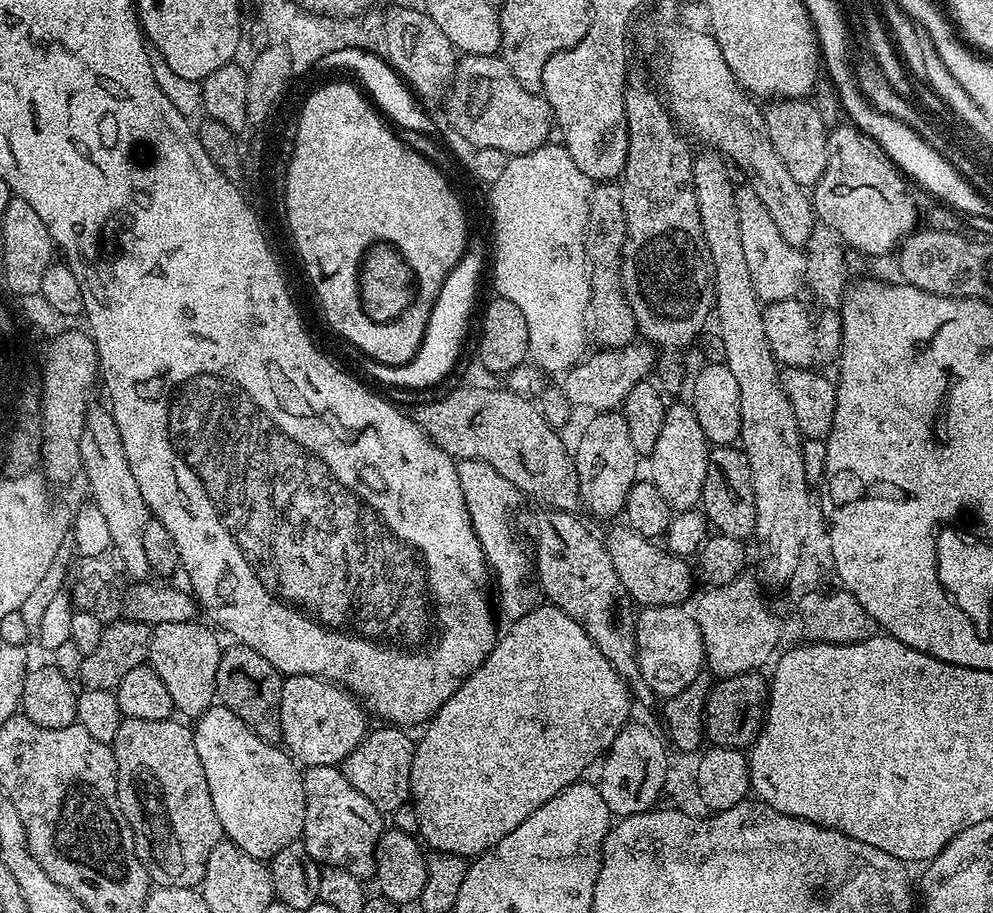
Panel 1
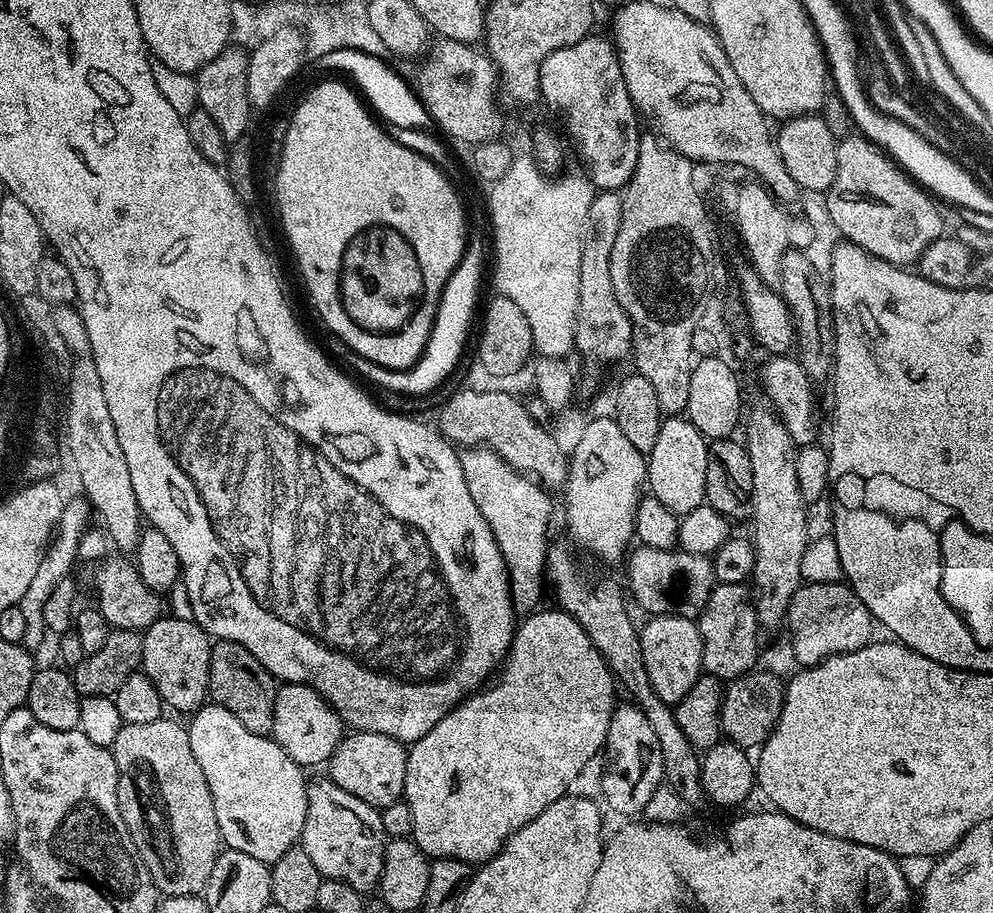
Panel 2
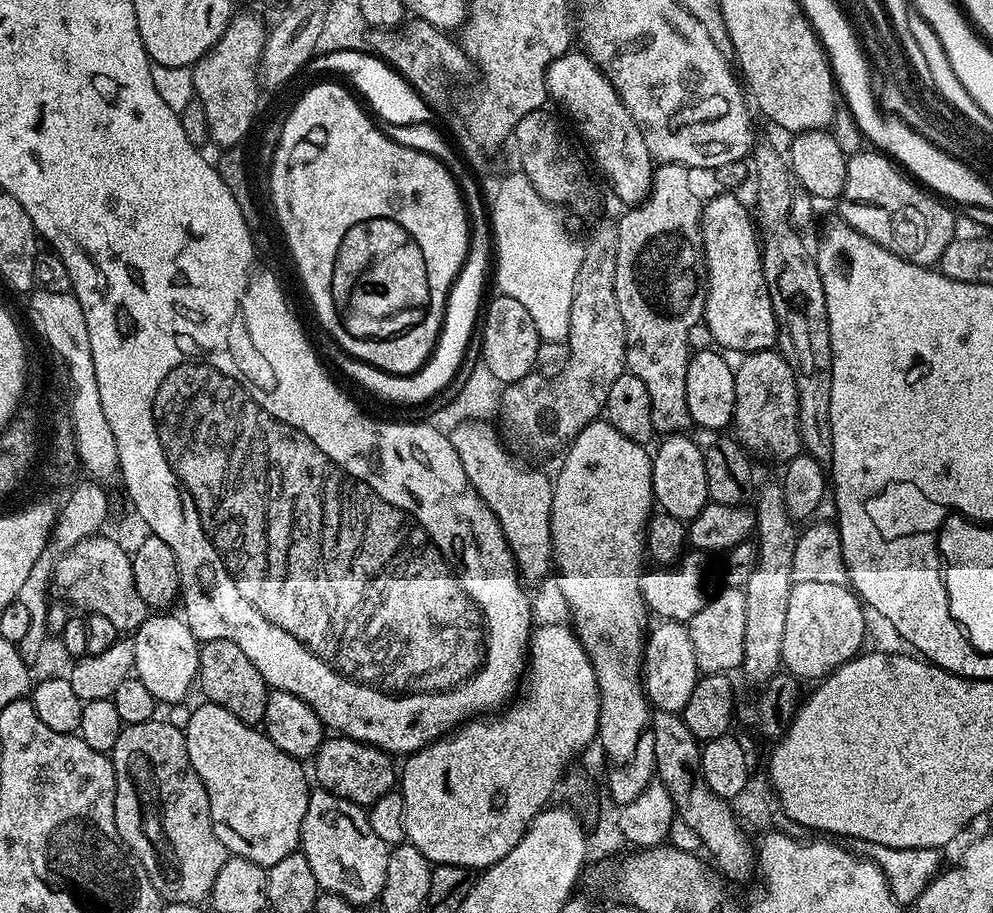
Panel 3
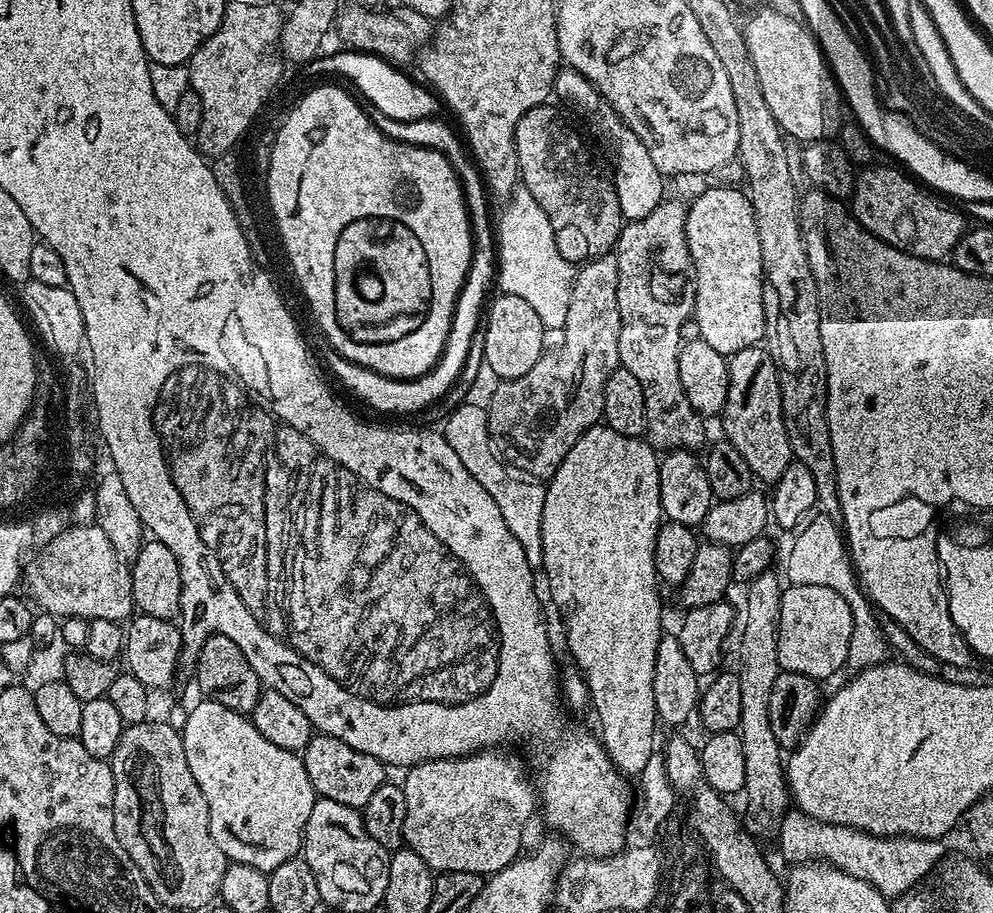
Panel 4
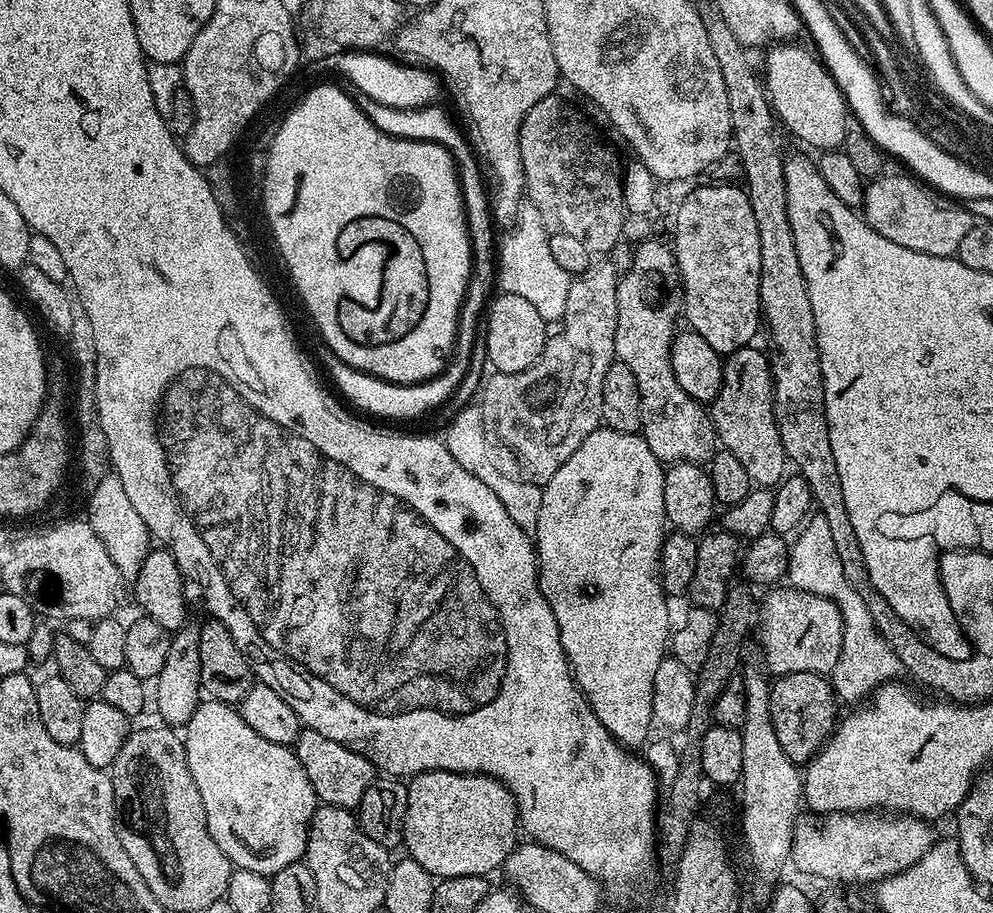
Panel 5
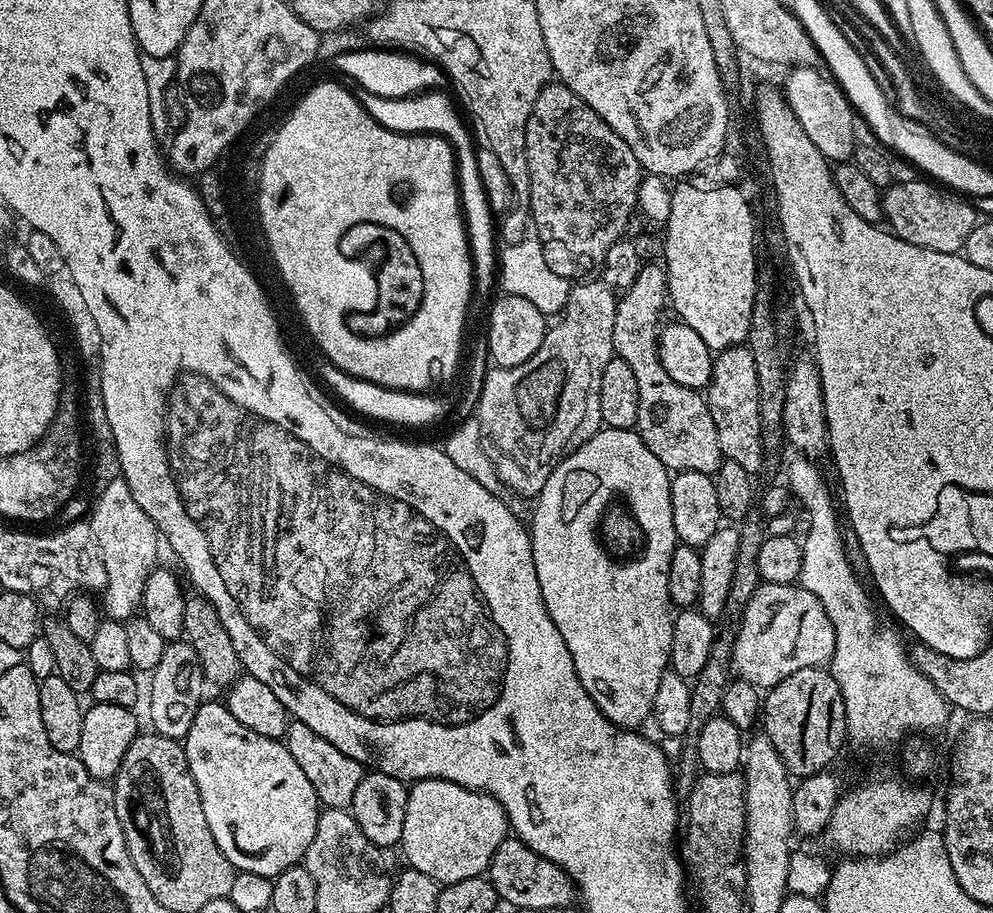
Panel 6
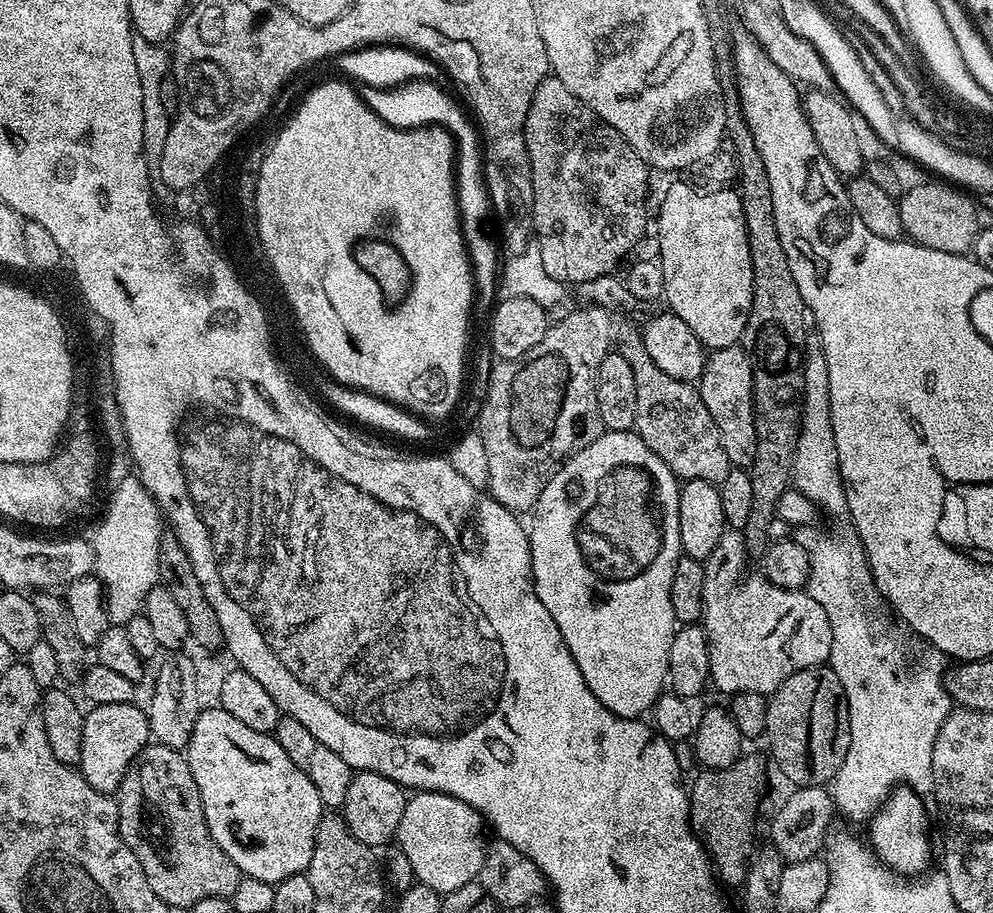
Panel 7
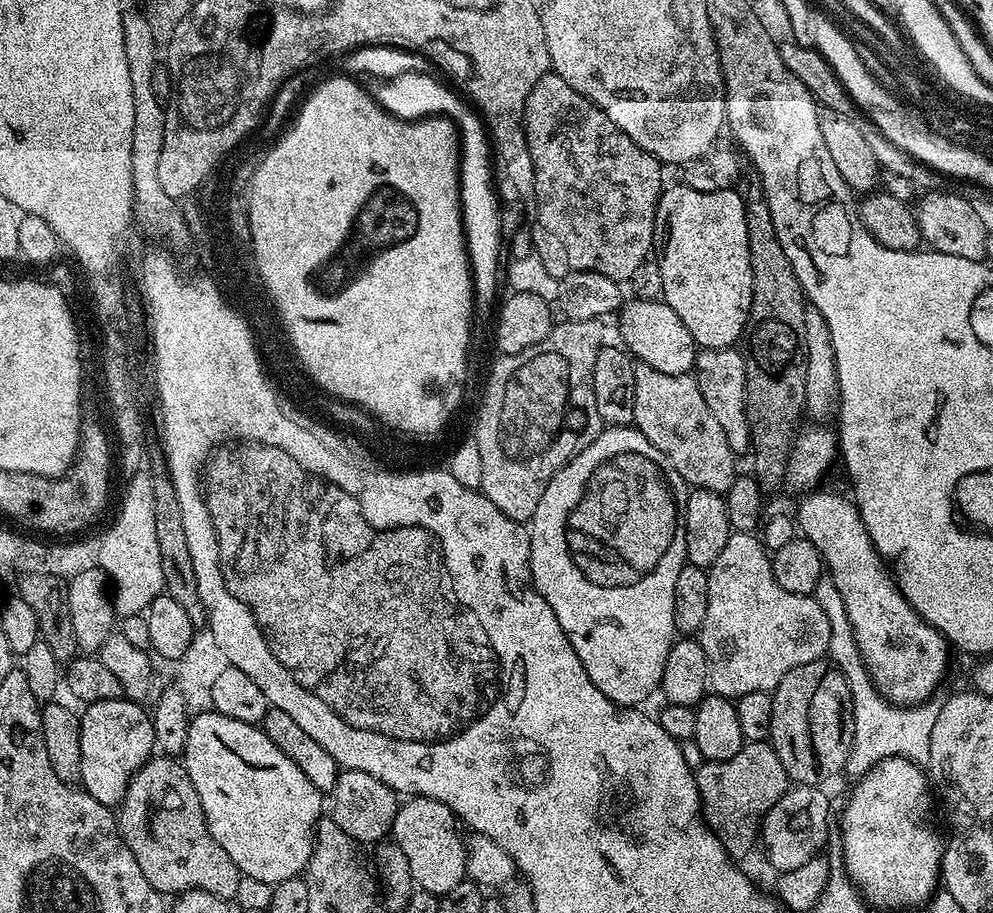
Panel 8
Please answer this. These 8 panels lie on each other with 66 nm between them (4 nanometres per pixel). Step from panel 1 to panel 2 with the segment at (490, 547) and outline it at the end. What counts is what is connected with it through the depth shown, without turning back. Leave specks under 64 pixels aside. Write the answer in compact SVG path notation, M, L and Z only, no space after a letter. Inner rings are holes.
M465 447L460 452L463 473L466 474L467 486L474 504L481 511L487 525L502 550L503 560L507 564L509 588L511 590L512 609L520 616L534 612L539 604L544 588L546 589L546 573L548 561L548 523L552 520L552 500L547 489L530 476L525 475L505 462L496 452L487 447Z

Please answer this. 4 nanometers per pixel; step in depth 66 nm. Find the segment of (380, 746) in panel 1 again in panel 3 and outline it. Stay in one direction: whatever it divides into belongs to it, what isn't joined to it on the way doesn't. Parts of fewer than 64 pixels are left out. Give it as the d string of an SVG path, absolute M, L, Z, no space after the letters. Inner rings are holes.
M339 734L325 739L316 751L316 780L321 789L338 798L346 798L361 806L371 806L398 784L398 768L392 765L393 757L372 744L363 744Z

